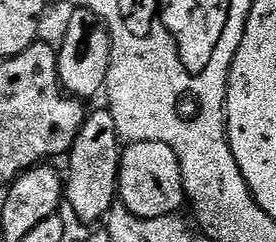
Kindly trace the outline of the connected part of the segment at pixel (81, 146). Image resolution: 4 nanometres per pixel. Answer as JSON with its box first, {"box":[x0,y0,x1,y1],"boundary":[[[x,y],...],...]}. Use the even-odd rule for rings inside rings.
{"box":[64,108,123,222],"boundary":[[[91,108],[86,115],[86,122],[80,127],[76,139],[72,143],[68,154],[66,169],[64,168],[64,201],[82,221],[101,222],[111,207],[116,203],[118,195],[118,168],[122,162],[123,146],[116,131],[116,119],[112,119],[109,108]]]}

